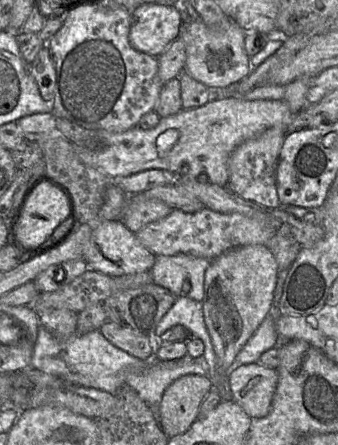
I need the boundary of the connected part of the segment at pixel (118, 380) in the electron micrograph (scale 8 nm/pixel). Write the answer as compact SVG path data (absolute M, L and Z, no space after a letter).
M39 326L38 329L31 367L61 378L66 384L96 388L114 396L122 386L129 386L137 392L139 397L149 407L156 409L156 412L165 390L176 379L188 374L208 376L208 364L203 355L198 358L186 355L179 360L168 361L161 361L153 358L151 360L141 360L114 346L99 330L94 330L85 334L75 333L67 340L58 340L43 326Z

